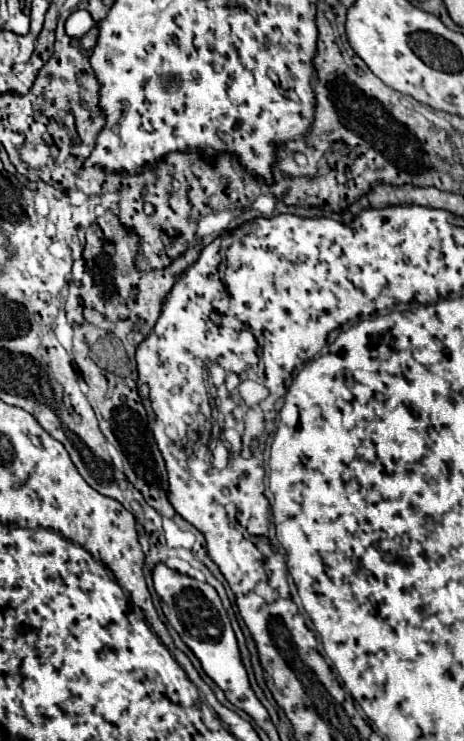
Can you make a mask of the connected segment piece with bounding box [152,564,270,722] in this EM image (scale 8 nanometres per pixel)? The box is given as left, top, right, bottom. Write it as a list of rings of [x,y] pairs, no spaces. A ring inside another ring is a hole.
[[[158,564],[152,576],[154,576],[154,590],[158,598],[164,602],[162,610],[164,610],[166,620],[180,634],[182,642],[200,660],[202,670],[224,690],[226,698],[236,708],[242,708],[254,722],[270,722],[266,708],[260,704],[254,690],[250,688],[250,682],[248,682],[248,676],[246,676],[246,670],[240,658],[236,636],[232,632],[228,614],[216,590],[206,582],[198,582],[176,570],[170,570],[166,564]]]

